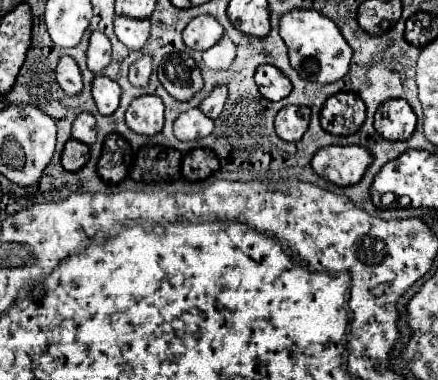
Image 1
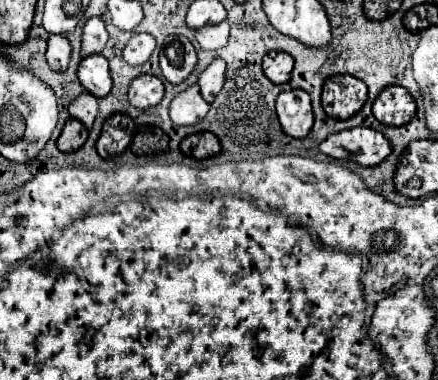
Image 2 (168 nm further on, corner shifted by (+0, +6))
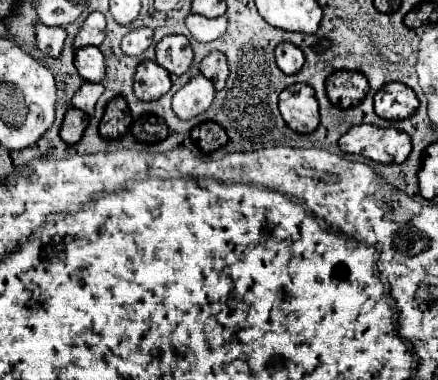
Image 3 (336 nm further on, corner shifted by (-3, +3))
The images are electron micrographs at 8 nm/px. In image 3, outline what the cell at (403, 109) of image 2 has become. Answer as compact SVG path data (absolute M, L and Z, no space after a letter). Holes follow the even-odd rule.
M388 83L374 95L374 111L382 119L398 121L410 117L418 109L416 93L404 83Z

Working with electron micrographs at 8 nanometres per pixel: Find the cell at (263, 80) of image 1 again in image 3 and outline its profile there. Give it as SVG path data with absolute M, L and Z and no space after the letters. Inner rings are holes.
M280 43L276 47L276 63L286 73L298 73L304 65L304 53L294 43Z

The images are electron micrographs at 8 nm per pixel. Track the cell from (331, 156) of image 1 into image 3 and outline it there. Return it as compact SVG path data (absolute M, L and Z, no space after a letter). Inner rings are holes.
M354 125L338 141L340 149L354 155L364 155L378 163L402 163L412 151L408 133L394 127Z

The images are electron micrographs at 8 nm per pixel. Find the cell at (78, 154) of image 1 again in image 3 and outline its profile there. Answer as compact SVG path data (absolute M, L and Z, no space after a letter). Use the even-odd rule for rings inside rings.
M70 107L64 115L64 121L62 121L62 127L60 127L60 137L66 143L78 143L86 125L88 125L88 115L78 111L76 107Z

